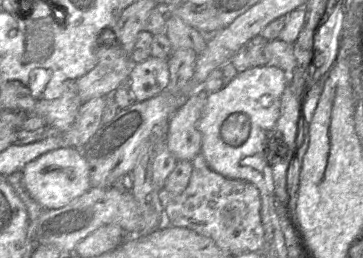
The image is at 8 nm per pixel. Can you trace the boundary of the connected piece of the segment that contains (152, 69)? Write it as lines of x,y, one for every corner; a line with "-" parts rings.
150,56
133,66
130,73
130,89
136,102
142,102
161,93
169,80
168,59

